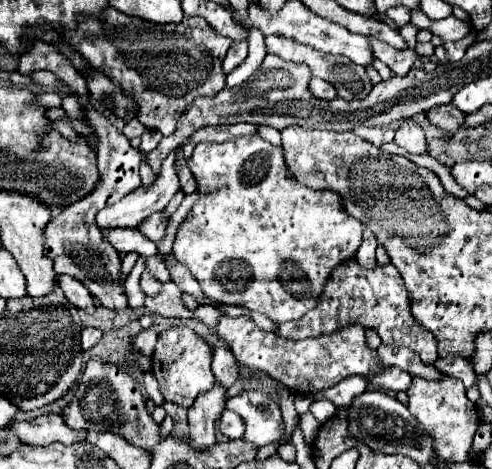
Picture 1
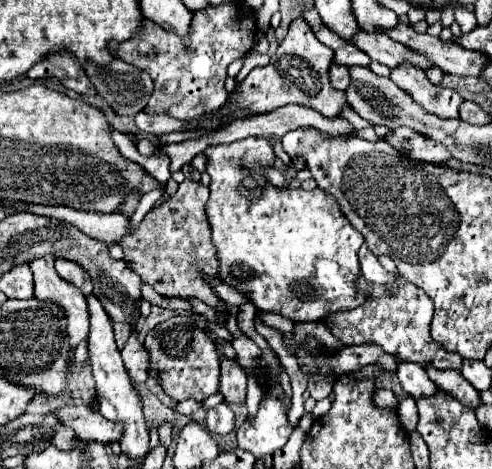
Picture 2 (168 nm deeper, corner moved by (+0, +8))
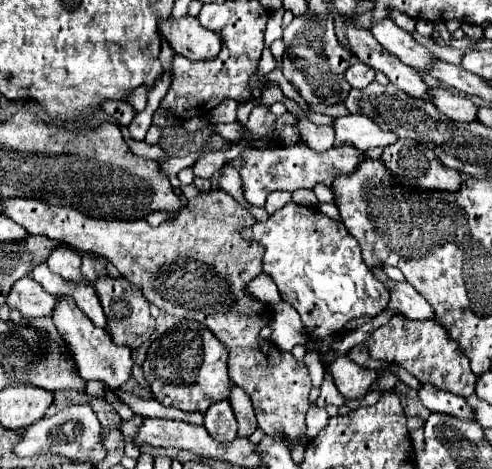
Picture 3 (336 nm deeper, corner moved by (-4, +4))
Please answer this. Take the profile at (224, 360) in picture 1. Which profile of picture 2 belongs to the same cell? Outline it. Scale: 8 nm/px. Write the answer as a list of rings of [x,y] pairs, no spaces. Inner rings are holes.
[[[224,358],[220,364],[220,394],[226,404],[242,406],[246,400],[246,372],[236,360]]]

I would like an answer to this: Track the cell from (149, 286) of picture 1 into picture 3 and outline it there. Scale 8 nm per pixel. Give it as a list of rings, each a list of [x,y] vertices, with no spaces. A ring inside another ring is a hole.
[[[224,190],[200,192],[198,196],[190,198],[188,204],[176,216],[168,218],[158,228],[150,226],[146,220],[104,220],[104,218],[96,220],[96,218],[84,216],[78,210],[50,206],[38,200],[4,200],[4,214],[10,216],[20,226],[24,226],[30,234],[44,234],[48,238],[70,244],[76,250],[96,252],[98,256],[110,260],[122,276],[138,284],[150,304],[156,304],[166,314],[192,318],[192,320],[202,322],[206,328],[210,328],[214,336],[218,336],[218,340],[228,348],[230,378],[236,386],[240,386],[252,398],[258,426],[264,430],[264,434],[284,432],[290,444],[294,440],[302,440],[304,446],[308,444],[304,436],[304,430],[306,430],[304,416],[310,406],[308,402],[308,394],[312,390],[310,374],[308,374],[306,364],[298,362],[292,354],[284,354],[278,348],[258,346],[260,344],[258,332],[262,326],[270,322],[270,312],[266,310],[264,304],[250,298],[244,292],[244,288],[252,278],[256,278],[262,272],[262,246],[250,244],[248,240],[240,238],[242,224],[252,224],[254,218],[228,192]],[[158,288],[162,288],[162,292]],[[178,288],[182,288],[182,292],[176,292]],[[180,298],[190,298],[190,304],[180,302]]]

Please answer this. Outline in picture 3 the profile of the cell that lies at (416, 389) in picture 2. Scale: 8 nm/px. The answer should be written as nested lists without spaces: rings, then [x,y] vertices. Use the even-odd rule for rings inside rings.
[[[420,384],[420,388],[416,390],[420,402],[430,410],[430,412],[442,412],[442,414],[450,414],[450,416],[458,416],[458,418],[470,418],[472,420],[472,412],[470,406],[464,404],[466,400],[462,396],[456,396],[452,392],[446,390],[438,390],[434,384]]]

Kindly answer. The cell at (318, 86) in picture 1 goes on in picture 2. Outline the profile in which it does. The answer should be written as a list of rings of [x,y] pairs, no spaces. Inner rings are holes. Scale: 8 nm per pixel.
[[[334,62],[334,64],[330,66],[330,82],[332,82],[334,88],[346,90],[348,84],[350,84],[350,72],[348,72],[348,68]]]

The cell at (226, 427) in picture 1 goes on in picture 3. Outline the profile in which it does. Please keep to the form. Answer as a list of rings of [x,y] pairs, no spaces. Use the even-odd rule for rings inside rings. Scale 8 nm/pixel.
[[[228,400],[212,404],[204,414],[204,428],[208,434],[220,442],[230,442],[236,438],[236,418]]]

